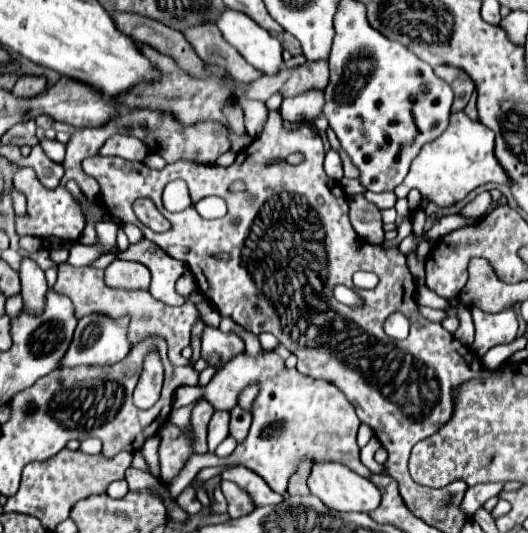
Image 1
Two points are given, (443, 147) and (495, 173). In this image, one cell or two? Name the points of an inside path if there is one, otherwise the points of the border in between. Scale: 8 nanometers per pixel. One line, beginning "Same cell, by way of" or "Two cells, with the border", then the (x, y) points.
Same cell, by way of (458, 166)

